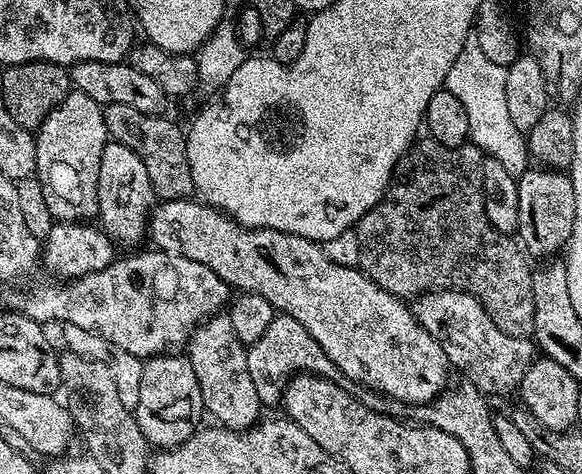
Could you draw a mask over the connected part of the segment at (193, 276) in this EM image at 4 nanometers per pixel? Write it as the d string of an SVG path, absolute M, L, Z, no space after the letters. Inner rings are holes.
M148 250L130 254L133 255L130 259L114 258L107 269L99 269L87 277L39 288L37 295L26 301L24 314L42 325L58 319L61 325L70 323L79 325L79 329L98 331L104 339L143 361L184 348L197 328L230 302L231 288L217 276L215 269L191 261L191 257Z

